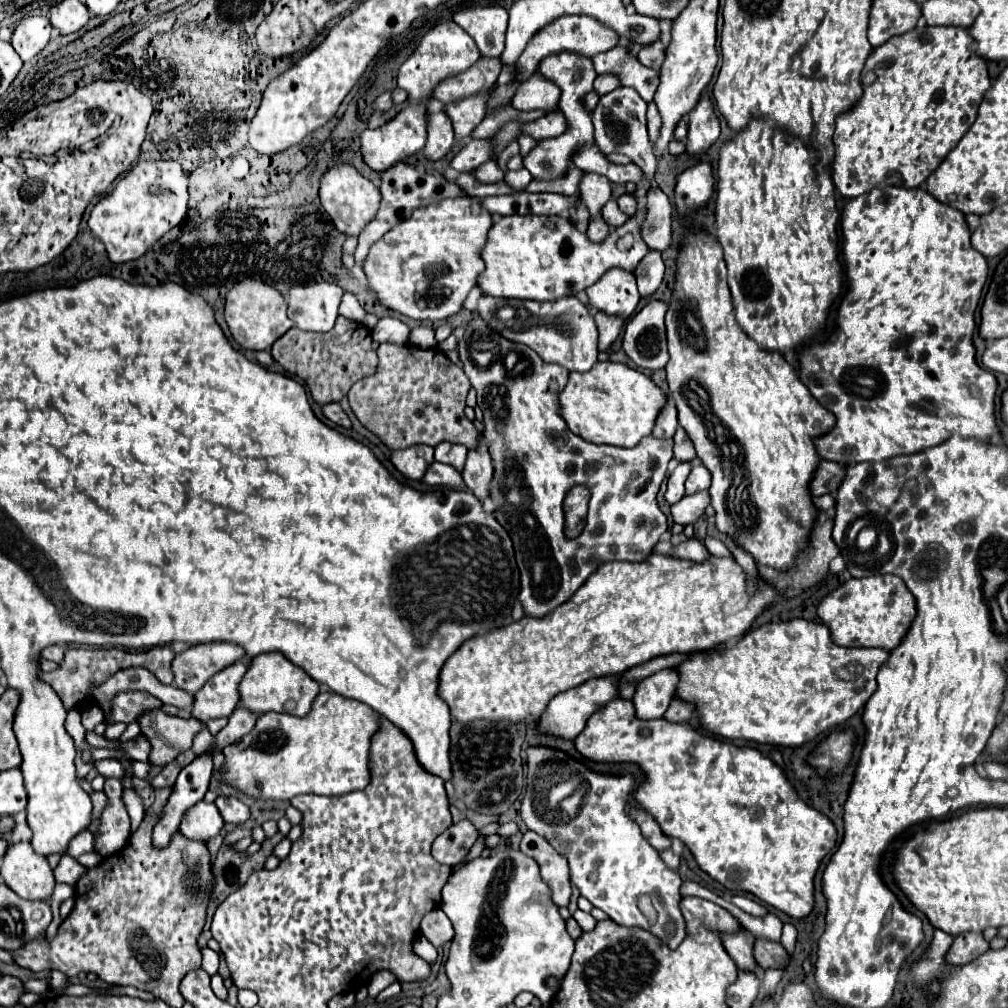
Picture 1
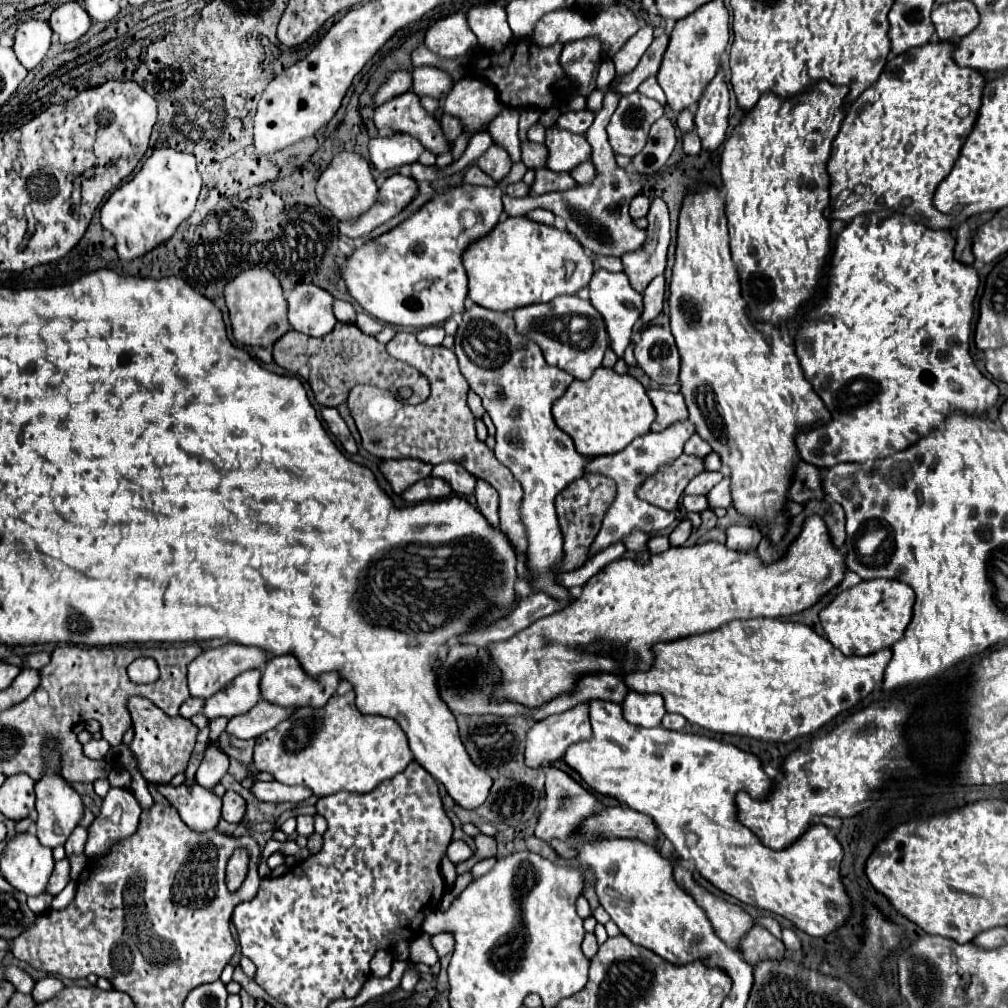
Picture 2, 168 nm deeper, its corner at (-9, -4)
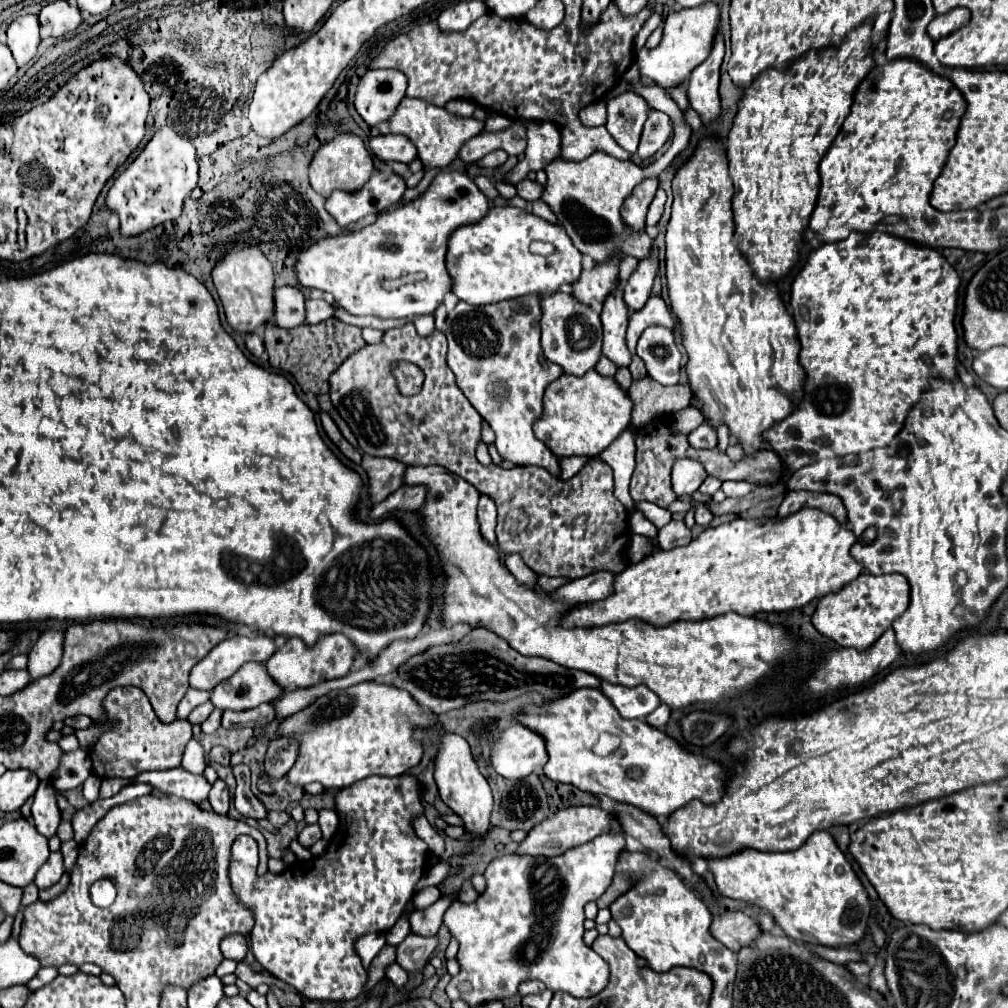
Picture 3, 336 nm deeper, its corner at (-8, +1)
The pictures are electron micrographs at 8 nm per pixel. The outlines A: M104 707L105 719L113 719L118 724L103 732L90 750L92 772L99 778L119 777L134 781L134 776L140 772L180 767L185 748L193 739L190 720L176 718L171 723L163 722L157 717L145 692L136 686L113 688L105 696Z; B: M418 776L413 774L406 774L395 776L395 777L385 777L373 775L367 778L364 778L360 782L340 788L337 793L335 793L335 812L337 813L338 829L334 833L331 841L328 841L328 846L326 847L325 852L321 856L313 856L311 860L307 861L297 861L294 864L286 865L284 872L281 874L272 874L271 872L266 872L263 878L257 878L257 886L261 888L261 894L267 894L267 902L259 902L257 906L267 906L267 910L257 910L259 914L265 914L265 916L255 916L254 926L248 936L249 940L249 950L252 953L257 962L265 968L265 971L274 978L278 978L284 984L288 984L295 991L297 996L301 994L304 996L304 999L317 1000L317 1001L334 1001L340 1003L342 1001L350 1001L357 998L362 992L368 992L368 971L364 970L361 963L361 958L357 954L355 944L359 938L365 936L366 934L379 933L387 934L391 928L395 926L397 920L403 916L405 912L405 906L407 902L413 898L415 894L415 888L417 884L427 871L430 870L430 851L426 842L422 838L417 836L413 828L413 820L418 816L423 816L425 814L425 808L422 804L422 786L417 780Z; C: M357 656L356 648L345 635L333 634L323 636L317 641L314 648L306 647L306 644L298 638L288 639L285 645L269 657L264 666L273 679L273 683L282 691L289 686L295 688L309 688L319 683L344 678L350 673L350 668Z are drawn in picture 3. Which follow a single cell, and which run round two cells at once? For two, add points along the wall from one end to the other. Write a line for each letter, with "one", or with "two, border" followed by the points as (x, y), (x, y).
A: one
B: one
C: one

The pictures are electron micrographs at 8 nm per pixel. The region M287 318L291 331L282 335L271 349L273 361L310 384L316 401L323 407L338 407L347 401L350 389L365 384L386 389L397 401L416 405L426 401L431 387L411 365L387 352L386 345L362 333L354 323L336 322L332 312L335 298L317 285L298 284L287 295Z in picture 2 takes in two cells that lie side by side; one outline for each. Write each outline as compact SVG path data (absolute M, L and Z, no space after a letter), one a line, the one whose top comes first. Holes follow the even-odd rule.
M298 284L289 291L287 295L287 318L290 323L291 330L298 331L309 337L324 337L334 329L336 319L332 312L332 304L335 298L325 289L321 289L317 285Z
M336 322L330 333L318 338L288 331L274 343L271 352L277 365L310 384L316 401L323 407L336 408L346 402L350 389L359 384L386 389L397 401L409 405L423 403L430 395L427 377L389 355L385 344L379 343L375 336L362 333L353 322Z

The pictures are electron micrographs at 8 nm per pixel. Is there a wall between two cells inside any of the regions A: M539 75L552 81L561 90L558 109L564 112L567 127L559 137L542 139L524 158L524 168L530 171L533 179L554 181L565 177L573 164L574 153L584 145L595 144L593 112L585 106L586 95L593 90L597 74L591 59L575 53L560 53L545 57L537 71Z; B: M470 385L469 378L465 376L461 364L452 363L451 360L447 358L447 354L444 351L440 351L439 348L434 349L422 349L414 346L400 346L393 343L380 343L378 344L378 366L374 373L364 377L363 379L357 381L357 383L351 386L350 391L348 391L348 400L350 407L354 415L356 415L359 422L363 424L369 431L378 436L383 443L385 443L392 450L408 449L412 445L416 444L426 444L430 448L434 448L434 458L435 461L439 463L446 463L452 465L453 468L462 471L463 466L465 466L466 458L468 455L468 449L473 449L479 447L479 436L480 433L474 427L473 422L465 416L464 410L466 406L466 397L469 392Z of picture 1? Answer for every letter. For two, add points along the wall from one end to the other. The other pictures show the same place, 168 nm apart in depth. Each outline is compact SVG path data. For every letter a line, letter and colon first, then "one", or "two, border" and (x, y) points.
A: one
B: two, border (434, 448), (443, 440), (457, 442), (468, 448)

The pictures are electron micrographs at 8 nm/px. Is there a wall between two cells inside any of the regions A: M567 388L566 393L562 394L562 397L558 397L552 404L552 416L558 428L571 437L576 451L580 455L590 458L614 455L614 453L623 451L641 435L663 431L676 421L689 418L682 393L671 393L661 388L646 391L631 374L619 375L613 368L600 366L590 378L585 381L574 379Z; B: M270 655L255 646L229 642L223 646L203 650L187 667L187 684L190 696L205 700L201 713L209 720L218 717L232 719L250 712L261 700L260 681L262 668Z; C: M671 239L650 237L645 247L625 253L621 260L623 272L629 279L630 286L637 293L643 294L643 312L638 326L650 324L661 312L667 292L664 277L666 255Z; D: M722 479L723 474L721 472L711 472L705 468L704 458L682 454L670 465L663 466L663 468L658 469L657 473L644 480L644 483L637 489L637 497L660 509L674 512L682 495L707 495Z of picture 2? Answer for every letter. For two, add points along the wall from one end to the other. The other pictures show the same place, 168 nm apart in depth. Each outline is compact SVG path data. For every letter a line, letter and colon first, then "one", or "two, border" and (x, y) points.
A: two, border (647, 391), (647, 397), (655, 412), (653, 421), (649, 426), (651, 431)
B: two, border (261, 669), (251, 668), (237, 674), (216, 692), (204, 699)
C: two, border (663, 274), (656, 276), (645, 287), (643, 293)
D: two, border (706, 470), (695, 475), (685, 485), (683, 494)

